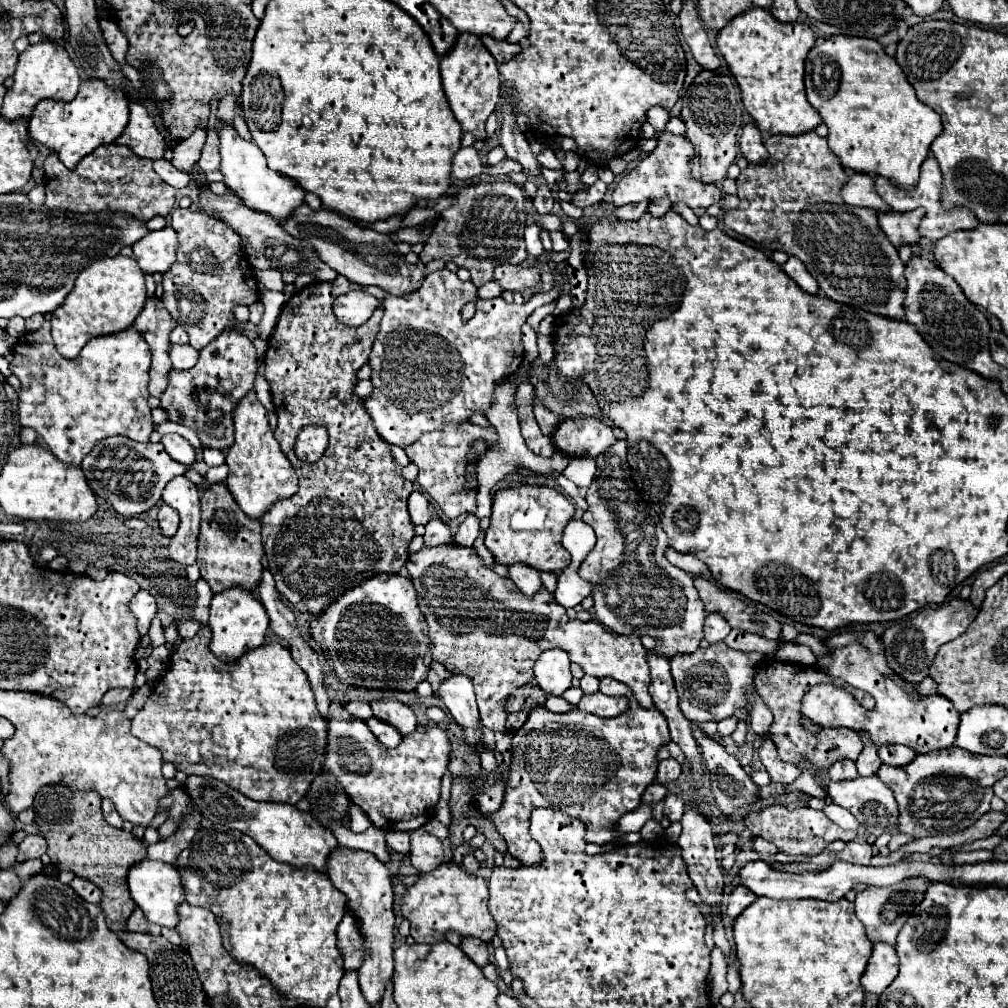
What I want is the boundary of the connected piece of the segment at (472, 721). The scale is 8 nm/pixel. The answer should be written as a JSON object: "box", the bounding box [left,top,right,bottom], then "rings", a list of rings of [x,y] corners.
{"box":[437,673,483,747],"rings":[[[449,673],[447,679],[439,683],[437,697],[445,703],[447,711],[453,715],[453,719],[465,729],[465,741],[473,747],[477,743],[483,743],[481,731],[479,731],[479,713],[473,693],[473,683],[467,675]]]}

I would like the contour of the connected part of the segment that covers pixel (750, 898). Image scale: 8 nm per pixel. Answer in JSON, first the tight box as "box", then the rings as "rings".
{"box":[727,885,757,919],"rings":[[[737,885],[737,887],[731,891],[731,895],[729,895],[727,915],[735,919],[735,917],[737,917],[743,909],[747,909],[755,899],[757,899],[755,893],[751,893],[751,891],[749,891],[747,887],[743,887],[743,885]]]}

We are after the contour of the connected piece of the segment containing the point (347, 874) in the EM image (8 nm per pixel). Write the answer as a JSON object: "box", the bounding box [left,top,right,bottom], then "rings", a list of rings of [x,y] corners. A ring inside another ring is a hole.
{"box":[327,845,395,1007],"rings":[[[337,845],[329,859],[327,859],[327,875],[335,883],[335,887],[347,895],[347,907],[357,915],[361,933],[365,935],[365,961],[359,967],[359,985],[365,1001],[373,1007],[381,1003],[383,991],[387,983],[393,981],[395,975],[395,959],[393,959],[393,945],[395,945],[395,913],[393,913],[393,883],[385,863],[381,863],[373,853],[349,849]]]}

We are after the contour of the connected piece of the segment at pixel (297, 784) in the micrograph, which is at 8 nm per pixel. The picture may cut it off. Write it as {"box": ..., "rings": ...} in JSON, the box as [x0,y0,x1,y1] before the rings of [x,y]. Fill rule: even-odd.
{"box":[131,627,327,805],"rings":[[[201,627],[195,637],[183,639],[179,643],[179,647],[169,657],[169,669],[157,681],[155,691],[149,695],[143,709],[135,715],[133,725],[131,725],[131,733],[137,739],[141,739],[143,743],[147,743],[151,747],[157,747],[163,755],[163,761],[175,763],[175,767],[179,771],[187,773],[187,775],[195,773],[195,775],[219,779],[219,781],[227,783],[229,787],[233,787],[235,791],[239,791],[239,793],[243,793],[243,795],[247,795],[255,801],[277,801],[277,803],[295,805],[307,793],[315,775],[319,775],[321,763],[323,763],[323,753],[325,753],[325,743],[327,743],[327,723],[319,715],[319,709],[317,709],[317,703],[315,703],[315,693],[313,693],[313,687],[307,679],[307,673],[291,659],[291,651],[277,641],[271,641],[271,643],[265,643],[257,649],[251,649],[251,651],[243,653],[239,659],[235,659],[233,663],[223,663],[223,665],[215,665],[215,655],[211,655],[209,643],[211,643],[211,629],[209,627]]]}

